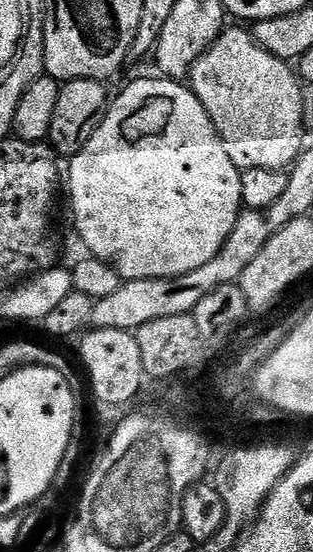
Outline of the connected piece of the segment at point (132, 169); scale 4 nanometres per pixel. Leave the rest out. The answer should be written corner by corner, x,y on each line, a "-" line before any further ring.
153,77
131,82
112,98
91,143
71,158
69,169
67,165
67,189
69,185
77,233
88,252
110,265
122,282
182,277
203,263
211,263
243,212
242,170
231,163
203,103
188,84

